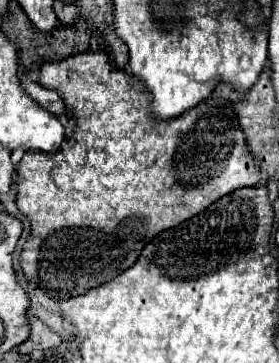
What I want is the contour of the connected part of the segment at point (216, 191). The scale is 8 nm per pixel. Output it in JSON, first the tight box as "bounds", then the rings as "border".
{"bounds":[17,52,261,300],"border":[[[83,52],[77,56],[69,56],[65,60],[59,62],[47,62],[41,68],[39,80],[37,80],[43,88],[51,88],[55,90],[63,102],[65,108],[71,116],[75,116],[77,122],[77,130],[73,130],[73,134],[69,138],[63,140],[61,148],[57,150],[57,154],[49,154],[46,152],[25,152],[19,166],[17,166],[17,208],[21,210],[21,214],[27,216],[27,220],[31,222],[31,234],[21,250],[19,262],[21,262],[21,272],[27,278],[27,282],[33,288],[41,288],[45,290],[51,298],[55,300],[65,300],[65,298],[73,298],[79,294],[85,294],[87,290],[101,286],[103,282],[113,280],[117,274],[125,272],[127,268],[131,268],[137,260],[137,256],[141,254],[141,250],[145,248],[145,244],[149,244],[159,232],[179,226],[181,222],[193,218],[195,214],[203,212],[207,206],[211,206],[215,200],[219,200],[221,196],[237,190],[237,188],[251,188],[261,180],[259,174],[259,166],[253,162],[253,158],[247,152],[247,144],[245,144],[245,136],[241,132],[241,128],[237,126],[235,118],[233,118],[233,110],[217,100],[217,98],[207,98],[205,102],[201,102],[195,110],[189,110],[187,114],[171,120],[171,122],[157,122],[155,118],[151,118],[149,112],[149,104],[151,104],[151,96],[147,94],[145,86],[133,78],[127,76],[123,70],[115,68],[105,52]]]}

